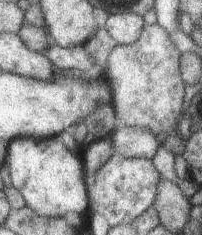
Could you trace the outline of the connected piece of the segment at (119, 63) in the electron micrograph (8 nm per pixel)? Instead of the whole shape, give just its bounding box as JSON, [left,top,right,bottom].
[103,24,185,156]

